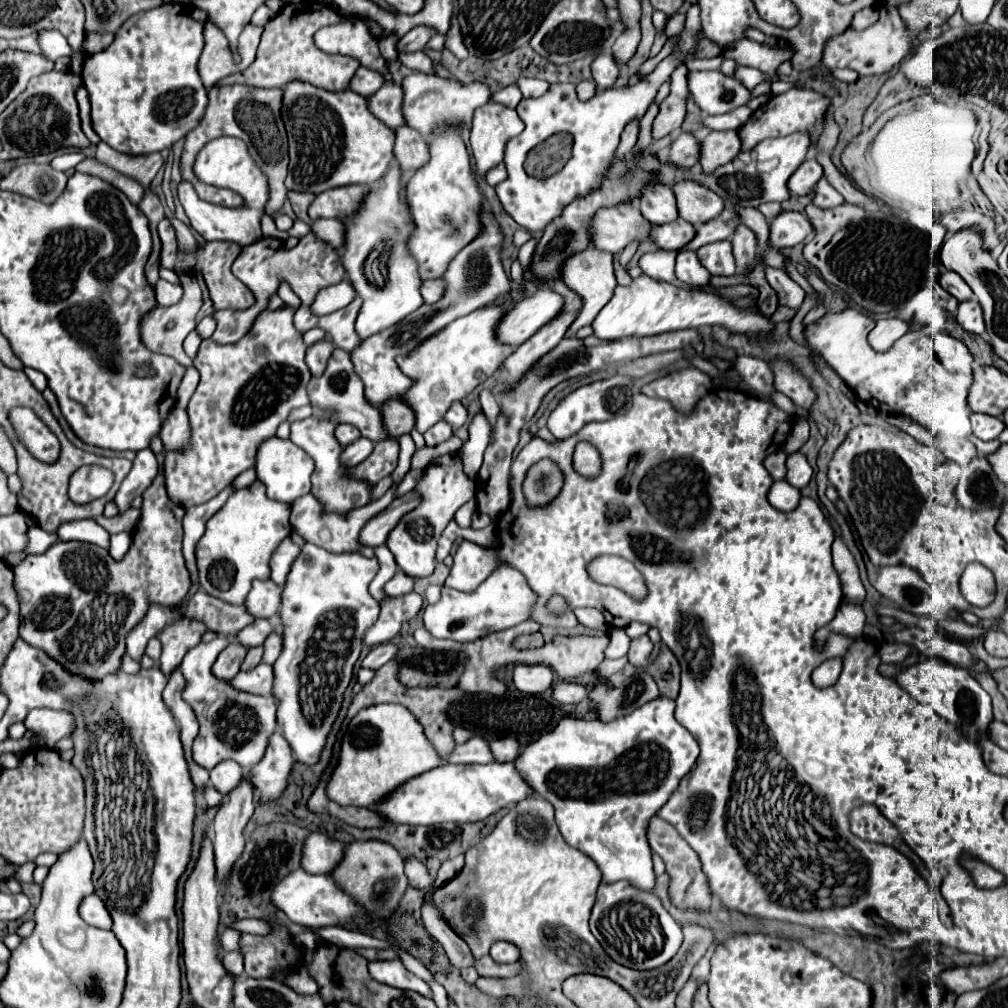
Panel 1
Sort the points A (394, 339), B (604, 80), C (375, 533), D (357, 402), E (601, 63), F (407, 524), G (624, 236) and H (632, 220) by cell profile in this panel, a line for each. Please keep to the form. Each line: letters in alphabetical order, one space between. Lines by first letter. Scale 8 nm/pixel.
A
B E
C
D
F
G H

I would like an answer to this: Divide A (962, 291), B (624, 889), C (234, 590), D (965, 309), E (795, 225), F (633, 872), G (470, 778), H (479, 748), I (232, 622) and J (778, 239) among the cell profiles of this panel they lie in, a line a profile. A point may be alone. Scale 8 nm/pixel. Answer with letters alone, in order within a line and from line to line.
A
B
C
D
E J
F
G
H
I

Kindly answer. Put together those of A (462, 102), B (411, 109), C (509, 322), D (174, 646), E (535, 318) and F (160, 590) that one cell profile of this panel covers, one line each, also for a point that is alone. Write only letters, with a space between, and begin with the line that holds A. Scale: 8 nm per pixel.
A B
C E
D
F

